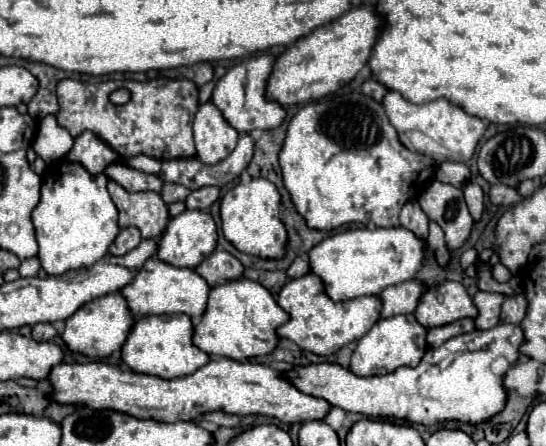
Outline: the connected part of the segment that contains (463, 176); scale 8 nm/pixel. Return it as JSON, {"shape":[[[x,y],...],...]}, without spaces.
{"shape":[[[444,161],[436,169],[436,179],[442,181],[442,183],[450,183],[454,187],[464,187],[470,181],[470,169],[464,163]]]}

